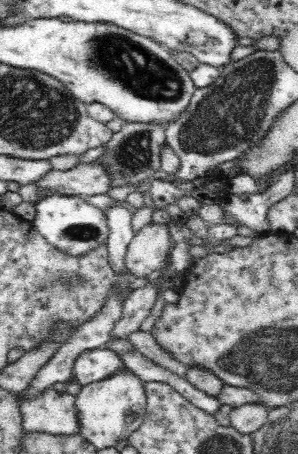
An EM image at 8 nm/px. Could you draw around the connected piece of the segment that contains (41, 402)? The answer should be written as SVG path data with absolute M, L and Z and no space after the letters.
M50 388L41 396L22 400L19 395L22 418L22 437L28 432L44 432L59 436L80 434L81 423L75 406L75 397Z

